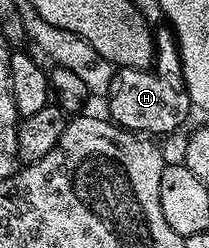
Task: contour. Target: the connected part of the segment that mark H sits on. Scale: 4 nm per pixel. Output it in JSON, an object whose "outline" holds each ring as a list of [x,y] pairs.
{"outline":[[[158,47],[155,52],[155,63],[150,68],[122,68],[116,73],[113,85],[109,87],[107,97],[108,115],[114,124],[134,134],[148,134],[158,138],[164,132],[173,132],[191,113],[189,91],[185,85],[185,75],[181,72],[181,57],[176,47]]]}

